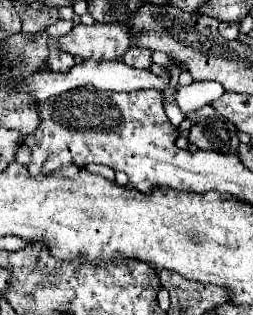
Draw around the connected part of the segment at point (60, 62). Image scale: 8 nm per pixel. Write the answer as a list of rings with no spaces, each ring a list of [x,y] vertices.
[[[51,37],[49,43],[51,43],[51,45],[49,45],[49,69],[51,69],[51,71],[61,71],[61,73],[69,71],[69,69],[75,65],[73,55],[57,49],[57,45],[55,45],[57,39],[55,39],[55,37]]]

